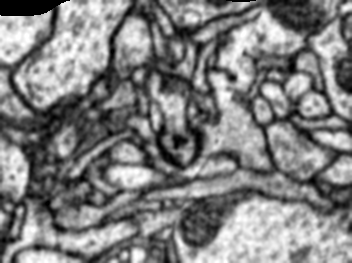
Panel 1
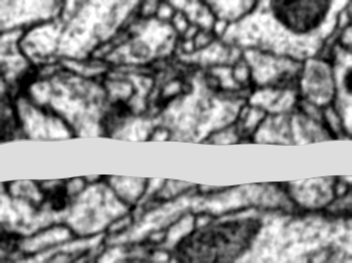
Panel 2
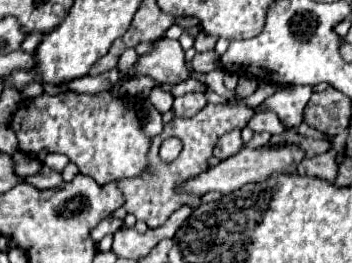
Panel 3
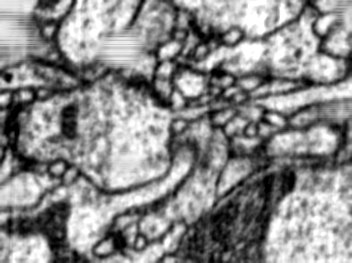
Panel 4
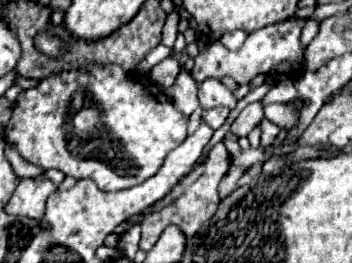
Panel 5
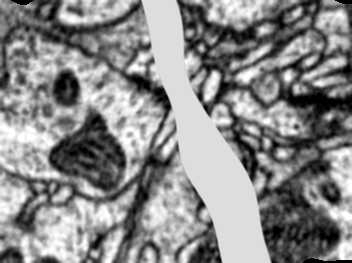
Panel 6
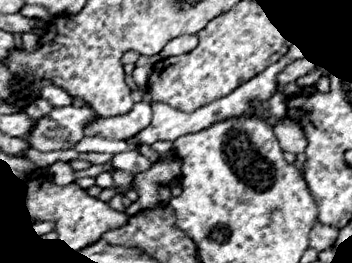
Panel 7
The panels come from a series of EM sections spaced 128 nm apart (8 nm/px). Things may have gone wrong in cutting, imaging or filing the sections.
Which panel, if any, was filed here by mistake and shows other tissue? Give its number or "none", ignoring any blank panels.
none

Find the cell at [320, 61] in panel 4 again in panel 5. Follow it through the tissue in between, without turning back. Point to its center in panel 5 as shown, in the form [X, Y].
[265, 48]

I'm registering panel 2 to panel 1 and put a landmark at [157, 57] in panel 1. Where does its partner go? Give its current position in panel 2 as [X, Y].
[161, 33]

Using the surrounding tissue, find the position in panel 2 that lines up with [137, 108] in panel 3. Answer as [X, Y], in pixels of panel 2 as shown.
[136, 88]

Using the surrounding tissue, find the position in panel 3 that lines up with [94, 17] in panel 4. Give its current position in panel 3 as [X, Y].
[93, 18]

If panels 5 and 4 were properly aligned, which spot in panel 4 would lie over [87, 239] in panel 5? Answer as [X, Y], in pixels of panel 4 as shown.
[88, 240]

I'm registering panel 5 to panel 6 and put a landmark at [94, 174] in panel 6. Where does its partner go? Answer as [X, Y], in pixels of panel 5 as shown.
[112, 169]

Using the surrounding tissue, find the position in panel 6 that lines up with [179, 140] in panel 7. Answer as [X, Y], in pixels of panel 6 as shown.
[155, 126]

